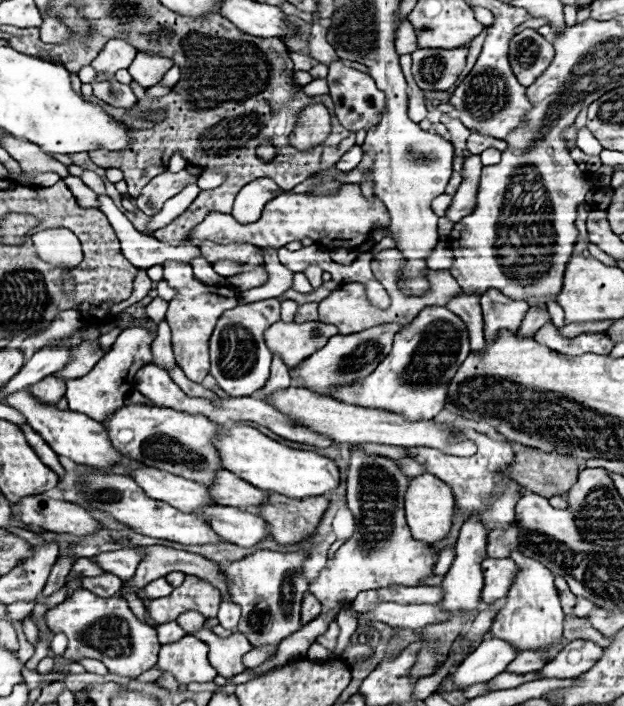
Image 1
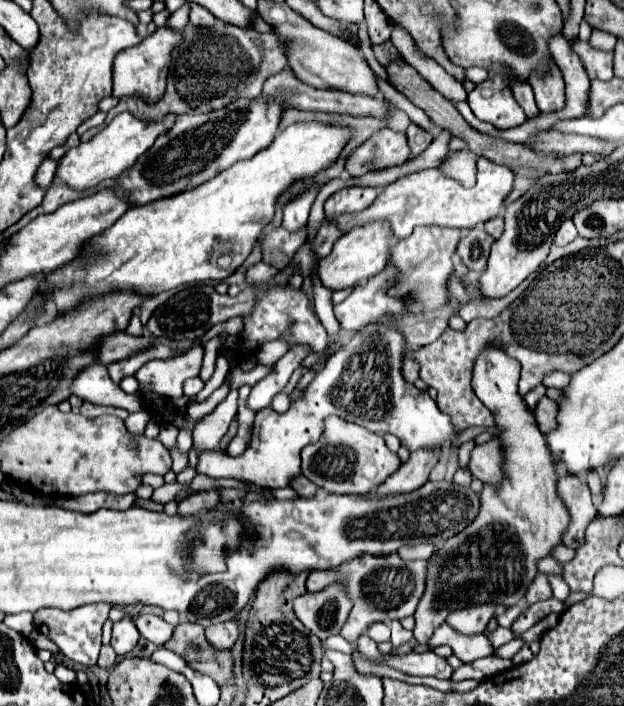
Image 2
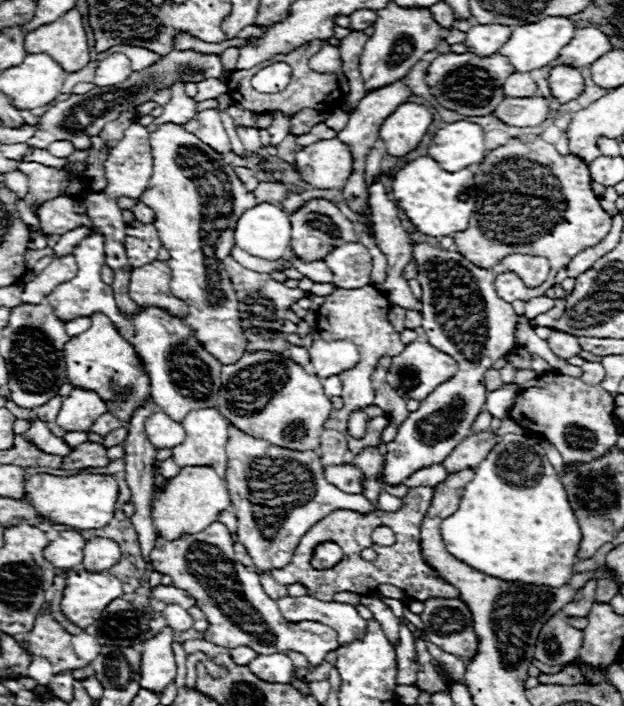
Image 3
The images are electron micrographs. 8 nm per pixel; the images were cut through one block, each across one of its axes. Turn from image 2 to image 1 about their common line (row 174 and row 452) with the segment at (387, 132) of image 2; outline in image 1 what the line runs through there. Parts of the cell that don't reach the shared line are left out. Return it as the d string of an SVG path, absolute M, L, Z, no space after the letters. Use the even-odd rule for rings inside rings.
M350 450L350 474L348 474L348 508L352 510L356 522L356 530L352 538L348 538L340 550L336 552L334 560L328 560L328 564L320 570L318 578L310 584L310 592L320 600L323 608L334 608L338 602L352 602L356 594L364 590L380 590L380 586L420 586L422 578L430 578L432 566L436 564L438 552L428 542L414 540L410 534L410 528L404 520L404 494L408 488L408 476L404 476L394 460L380 458L380 456L366 456L360 450Z

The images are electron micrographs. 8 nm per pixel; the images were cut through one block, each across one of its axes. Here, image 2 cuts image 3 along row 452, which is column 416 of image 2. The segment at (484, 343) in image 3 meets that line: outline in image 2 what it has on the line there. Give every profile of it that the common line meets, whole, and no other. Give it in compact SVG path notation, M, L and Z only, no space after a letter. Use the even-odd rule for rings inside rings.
M368 324L358 330L356 336L350 338L348 344L344 344L338 352L334 352L326 366L314 376L314 380L308 384L300 400L294 400L290 410L286 414L278 414L272 408L264 408L256 412L254 420L254 432L252 442L246 448L246 452L238 458L228 458L222 452L206 450L200 454L200 462L196 466L198 474L206 474L210 478L236 478L244 480L262 488L286 488L292 478L300 474L300 450L308 444L314 444L322 432L324 432L324 420L328 416L340 416L342 420L360 424L376 434L394 434L400 438L400 442L410 450L420 448L444 448L444 442L450 442L454 434L458 434L450 422L450 418L440 412L436 402L428 396L428 392L418 390L416 386L410 386L402 376L402 360L406 352L406 340L396 330L396 326L384 326L384 324Z

